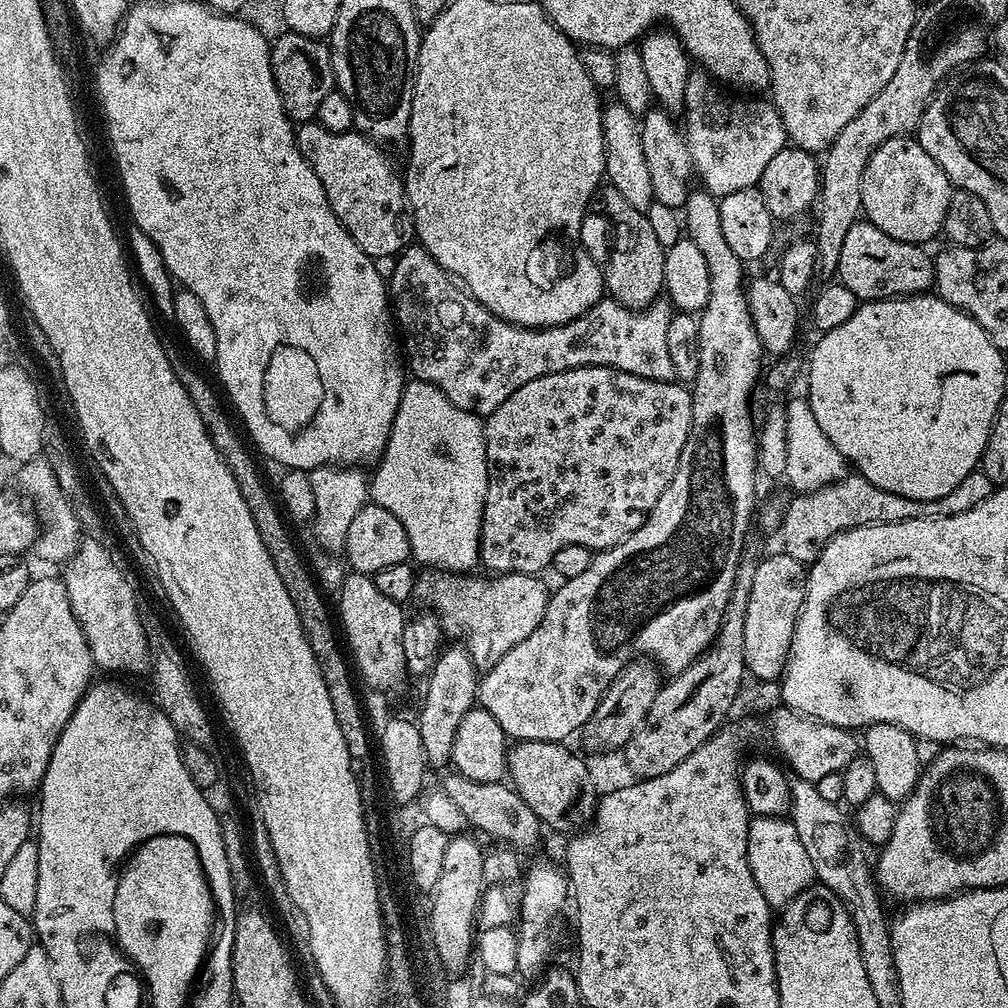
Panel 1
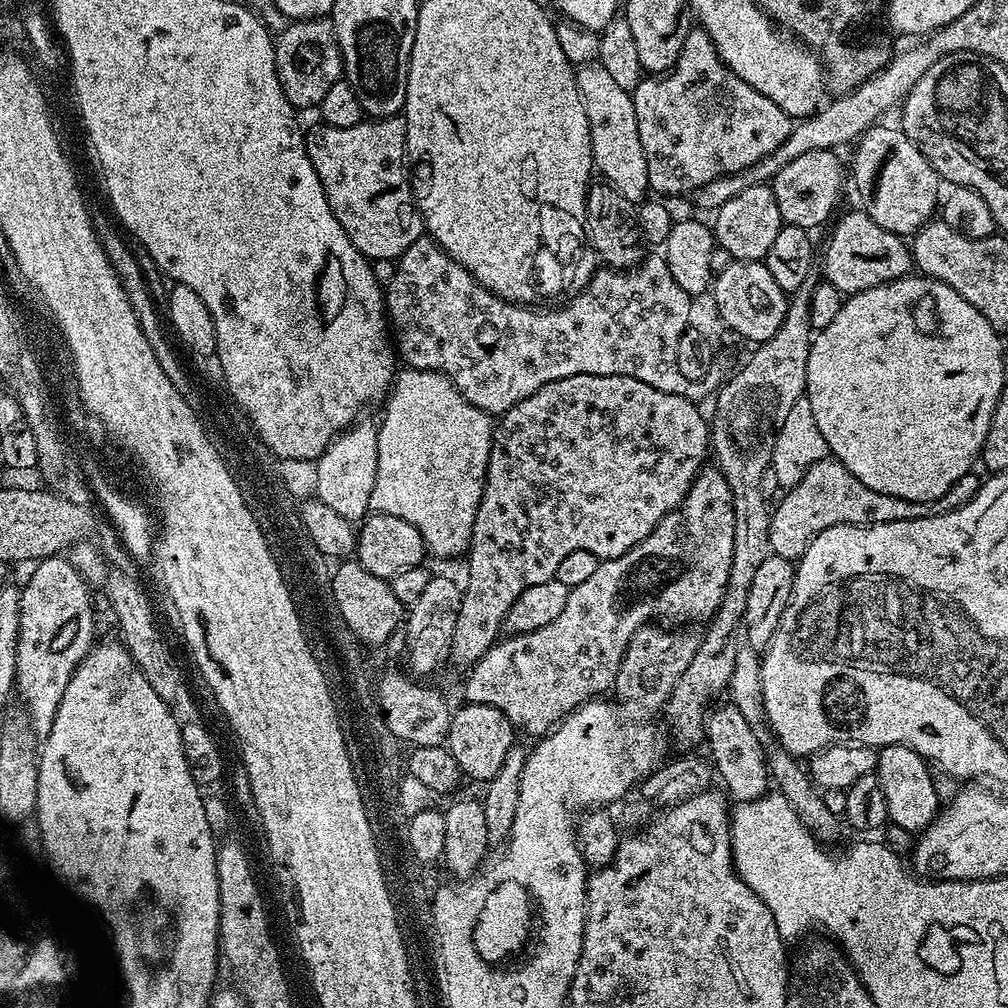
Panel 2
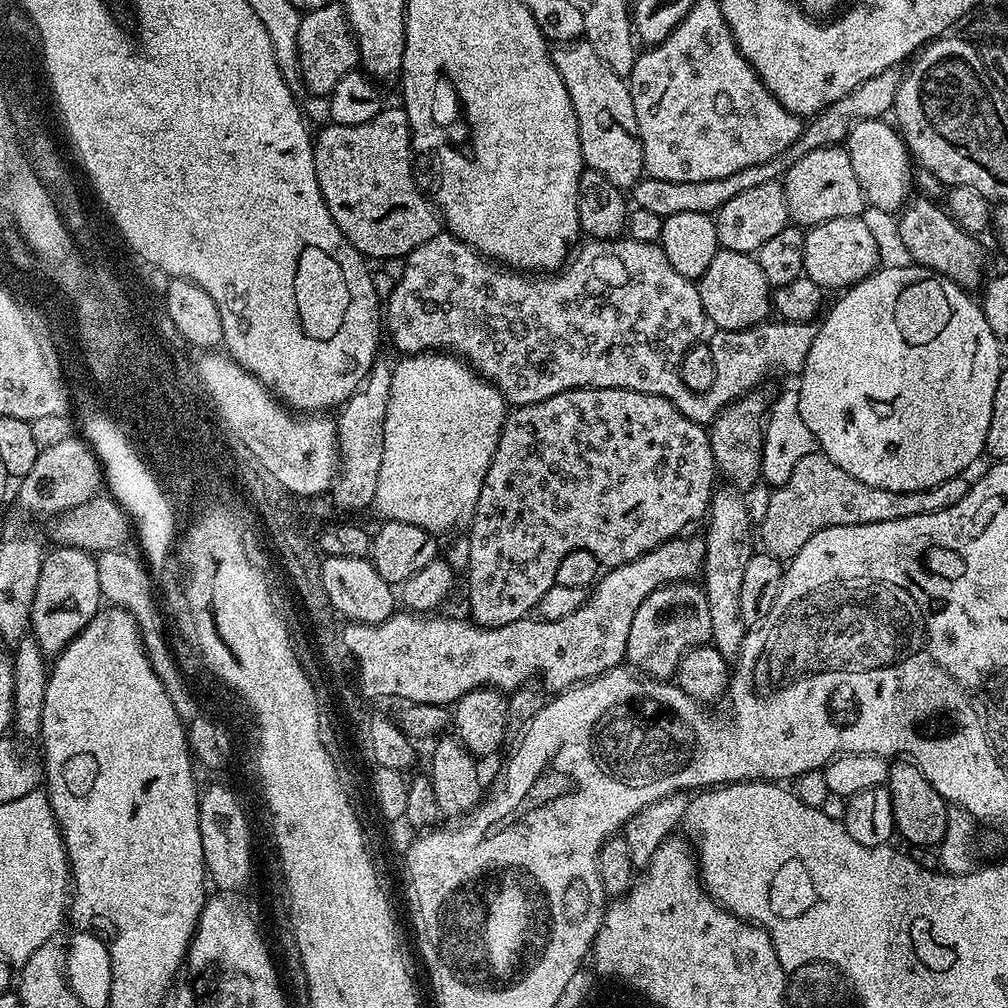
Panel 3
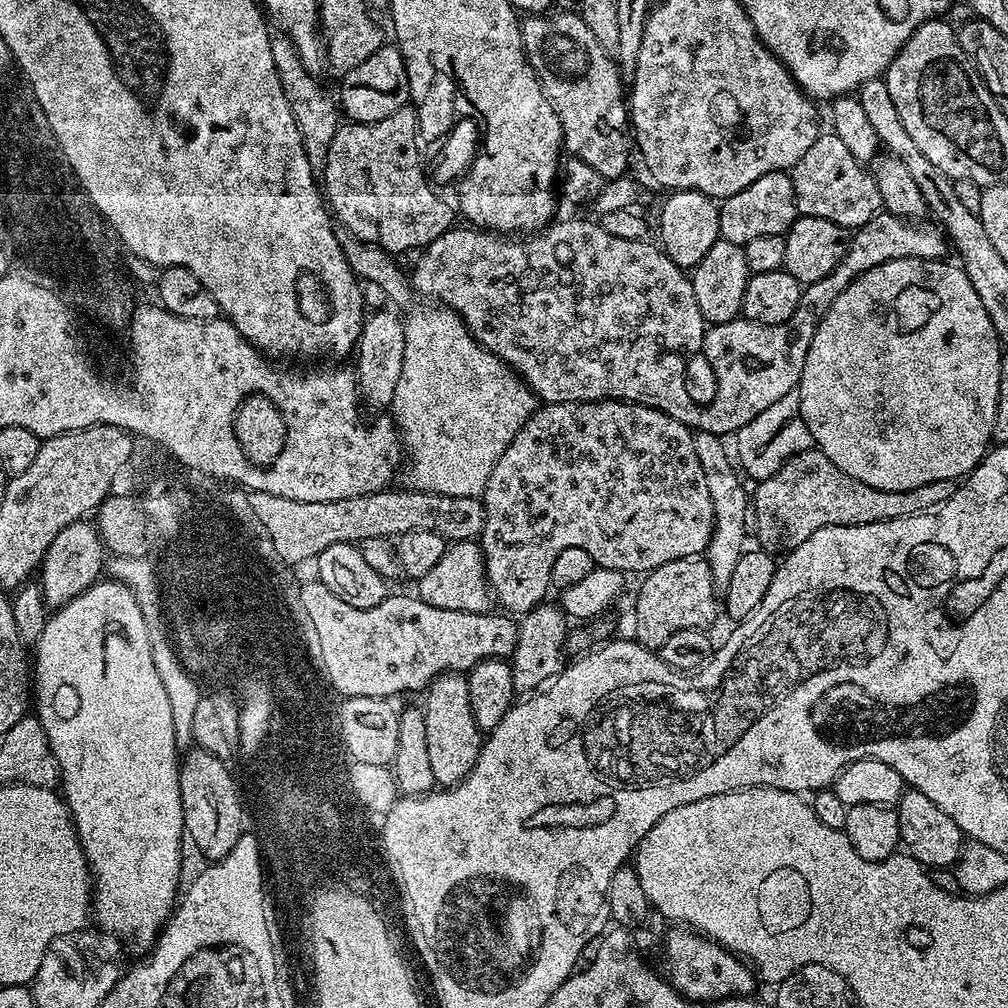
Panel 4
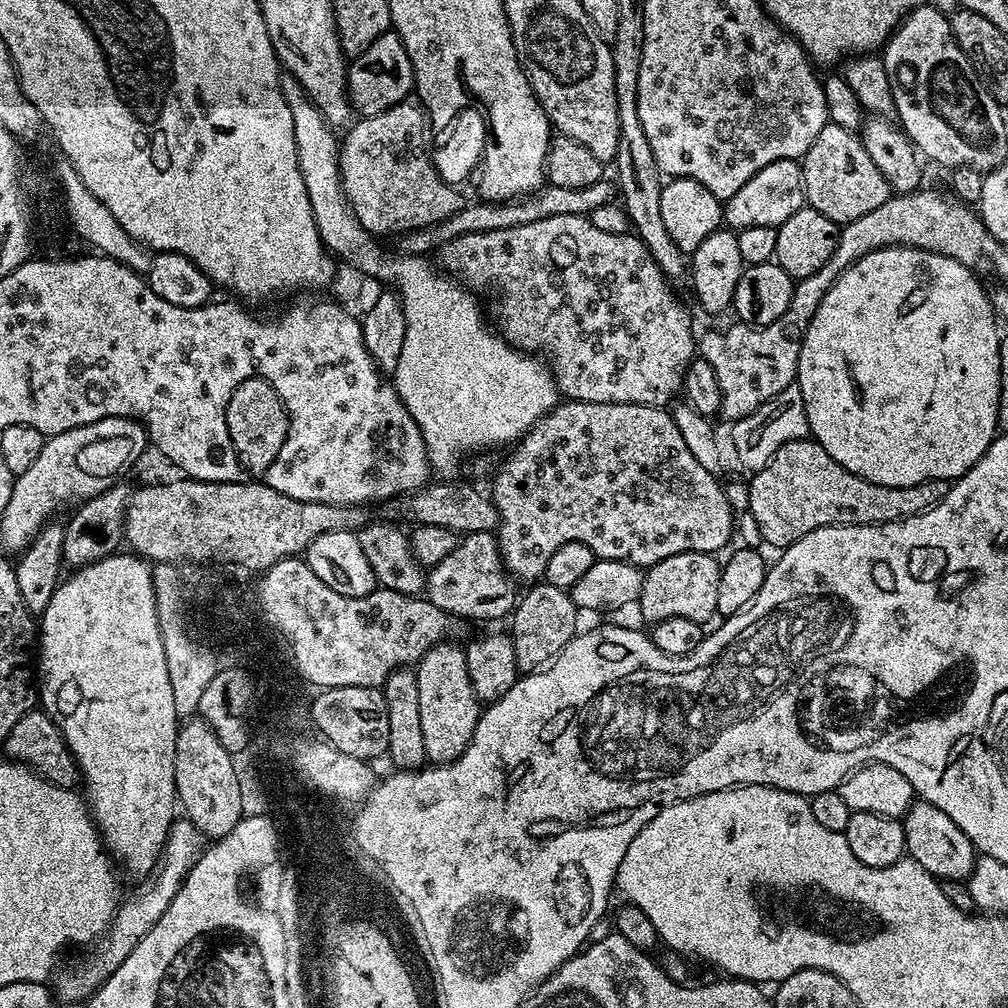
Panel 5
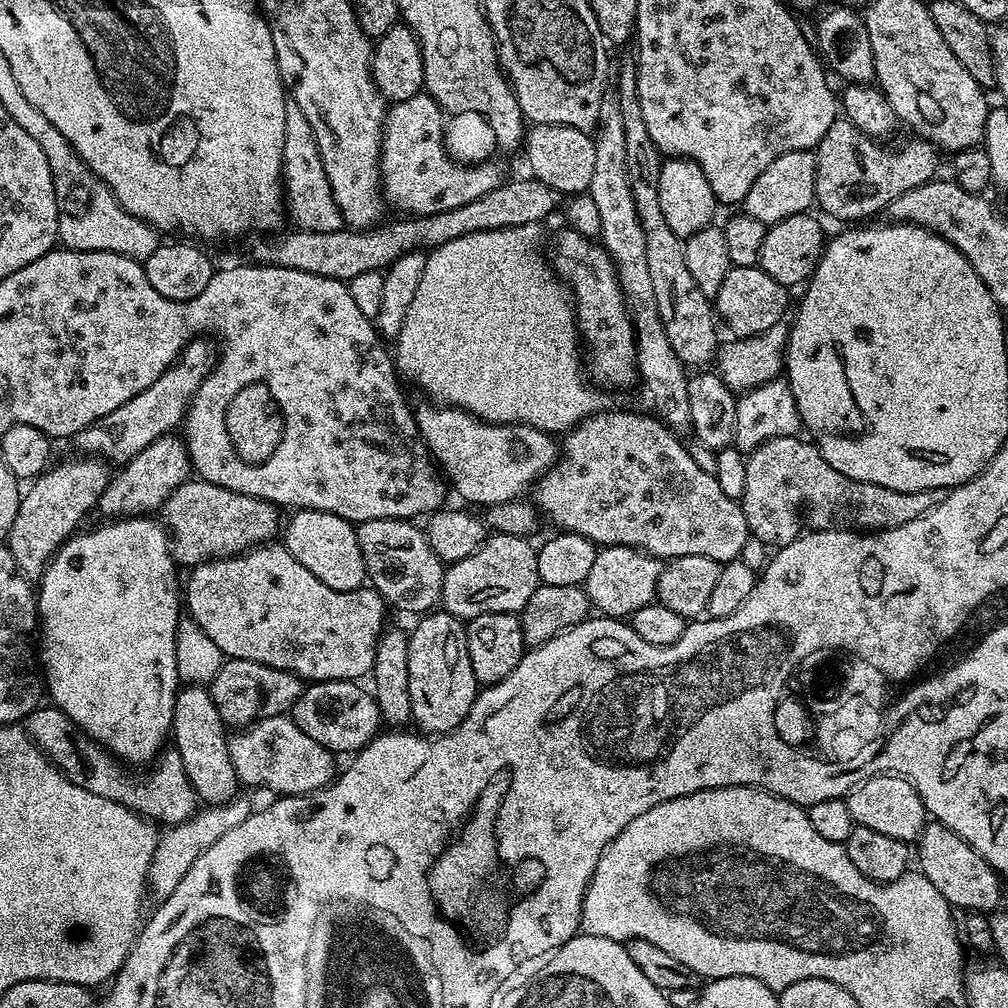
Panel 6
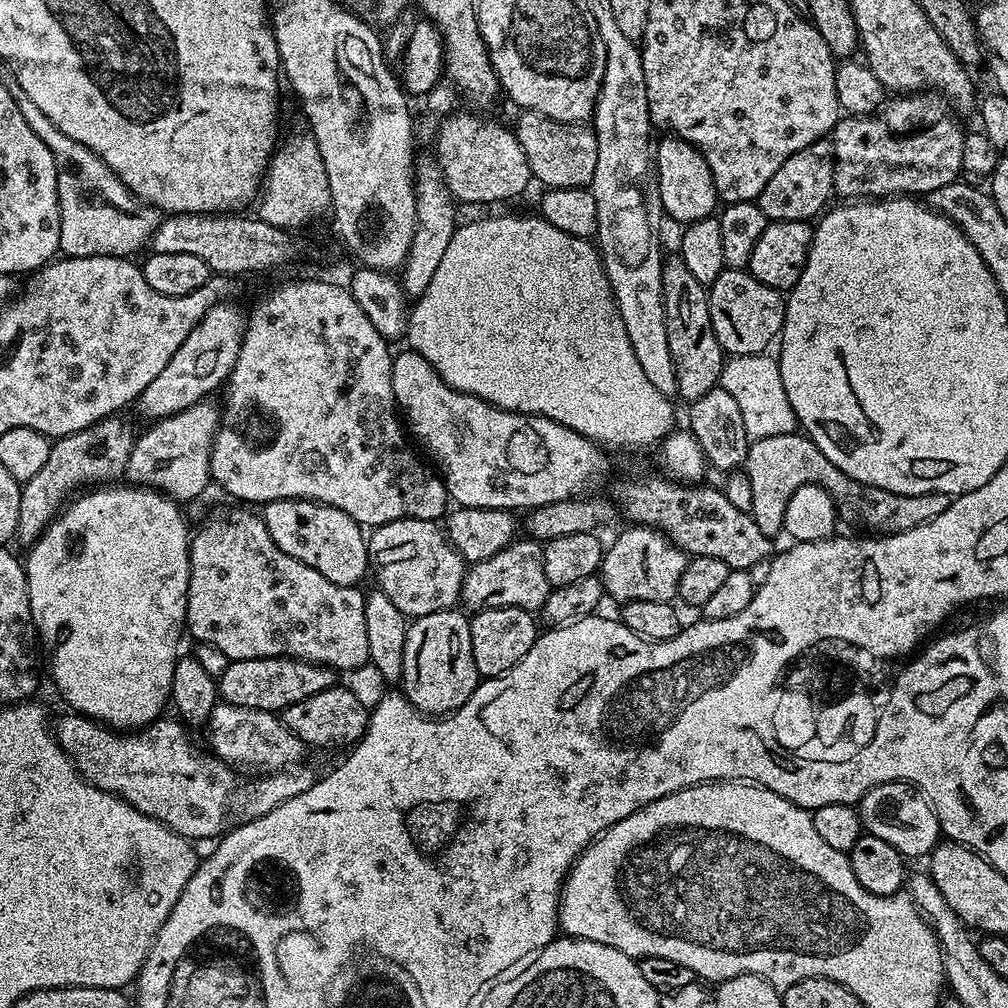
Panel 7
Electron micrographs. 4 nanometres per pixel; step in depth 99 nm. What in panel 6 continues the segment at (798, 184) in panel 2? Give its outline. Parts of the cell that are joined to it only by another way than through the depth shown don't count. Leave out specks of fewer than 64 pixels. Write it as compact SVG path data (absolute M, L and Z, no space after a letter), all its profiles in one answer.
M837 118L830 130L821 138L814 151L816 153L816 198L824 212L837 216L844 222L860 222L863 216L883 213L888 204L906 190L922 186L937 175L941 153L929 140L911 138L905 144L887 152L879 148L871 136L862 134L851 122Z

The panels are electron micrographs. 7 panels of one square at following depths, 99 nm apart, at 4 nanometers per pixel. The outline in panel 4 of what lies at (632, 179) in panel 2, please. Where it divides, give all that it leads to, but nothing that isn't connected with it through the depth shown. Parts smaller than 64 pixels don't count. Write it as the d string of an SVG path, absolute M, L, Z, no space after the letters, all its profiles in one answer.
M553 11L551 14L532 14L521 23L520 33L522 34L524 53L528 59L528 65L536 71L536 77L540 80L540 85L546 94L546 98L554 106L554 112L558 114L558 122L562 126L562 134L564 135L563 147L566 149L567 155L586 162L590 166L594 166L594 170L598 170L598 174L602 174L605 181L613 180L614 178L625 175L629 171L628 159L634 156L634 140L630 135L630 108L626 103L625 81L624 84L620 81L622 79L622 73L615 59L610 55L609 49L603 48L594 38L594 34L590 34L590 26L586 26L586 22L580 16L579 11L555 12Z

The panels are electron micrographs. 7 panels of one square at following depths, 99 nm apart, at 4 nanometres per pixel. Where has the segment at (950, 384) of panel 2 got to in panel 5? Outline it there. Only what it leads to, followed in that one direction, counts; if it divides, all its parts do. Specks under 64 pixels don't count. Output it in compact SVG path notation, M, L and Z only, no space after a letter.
M883 248L882 250L874 250L870 254L866 254L866 258L854 262L830 286L829 292L822 298L822 302L818 306L817 313L809 322L804 340L800 344L795 383L802 390L802 402L806 406L806 418L808 419L811 439L820 444L822 450L826 450L826 454L830 454L830 458L834 458L834 462L838 462L838 466L850 470L850 474L858 474L870 482L877 483L878 486L910 487L914 486L915 483L924 483L932 479L955 482L967 474L978 462L978 458L982 458L984 451L991 446L998 435L996 423L998 422L998 398L1000 397L1000 337L1002 332L1001 329L996 329L998 327L996 311L992 309L992 304L988 300L988 292L976 279L978 276L973 269L962 266L962 262L954 262L954 258L946 258L937 252L927 252L921 248Z

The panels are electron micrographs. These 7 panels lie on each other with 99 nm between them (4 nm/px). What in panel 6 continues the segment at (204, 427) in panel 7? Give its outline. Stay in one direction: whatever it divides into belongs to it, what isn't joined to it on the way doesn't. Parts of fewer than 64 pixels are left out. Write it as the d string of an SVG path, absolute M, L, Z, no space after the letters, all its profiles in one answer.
M169 434L150 442L142 454L134 454L130 462L126 462L119 469L120 472L111 477L102 490L102 498L98 505L98 512L104 518L127 518L129 516L143 516L152 514L159 509L170 494L183 484L190 476L190 461L188 446L179 435Z

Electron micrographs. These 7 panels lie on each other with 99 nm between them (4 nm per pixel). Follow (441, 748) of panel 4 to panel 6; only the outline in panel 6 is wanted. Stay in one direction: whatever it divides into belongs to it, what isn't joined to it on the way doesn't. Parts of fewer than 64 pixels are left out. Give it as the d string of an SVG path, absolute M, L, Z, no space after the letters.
M443 610L433 611L421 620L408 638L412 720L424 734L453 732L470 714L478 691L474 670L470 670L468 633L458 617Z

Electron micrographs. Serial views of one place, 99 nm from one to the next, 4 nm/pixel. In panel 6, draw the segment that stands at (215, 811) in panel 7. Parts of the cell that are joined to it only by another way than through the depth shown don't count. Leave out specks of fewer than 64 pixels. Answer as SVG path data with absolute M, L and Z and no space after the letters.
M58 707L35 708L26 717L26 731L40 751L63 772L67 780L74 782L74 786L82 786L82 790L90 790L90 794L98 794L98 798L118 802L123 808L128 808L149 821L161 820L161 825L164 826L181 824L198 811L196 791L188 780L186 770L182 766L182 758L175 747L168 746L161 751L158 763L151 769L153 772L149 776L135 776L132 773L135 771L129 770L117 757L111 755L108 749L91 740Z

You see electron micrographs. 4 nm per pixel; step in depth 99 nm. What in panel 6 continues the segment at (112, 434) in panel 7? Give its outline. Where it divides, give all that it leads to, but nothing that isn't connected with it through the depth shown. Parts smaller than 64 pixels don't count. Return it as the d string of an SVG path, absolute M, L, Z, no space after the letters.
M99 458L80 459L84 460L53 463L47 472L23 489L18 514L14 514L14 522L8 531L6 546L20 567L20 573L29 582L39 581L53 554L83 525L80 523L84 515L99 505L102 490L106 490L110 479L109 465Z

